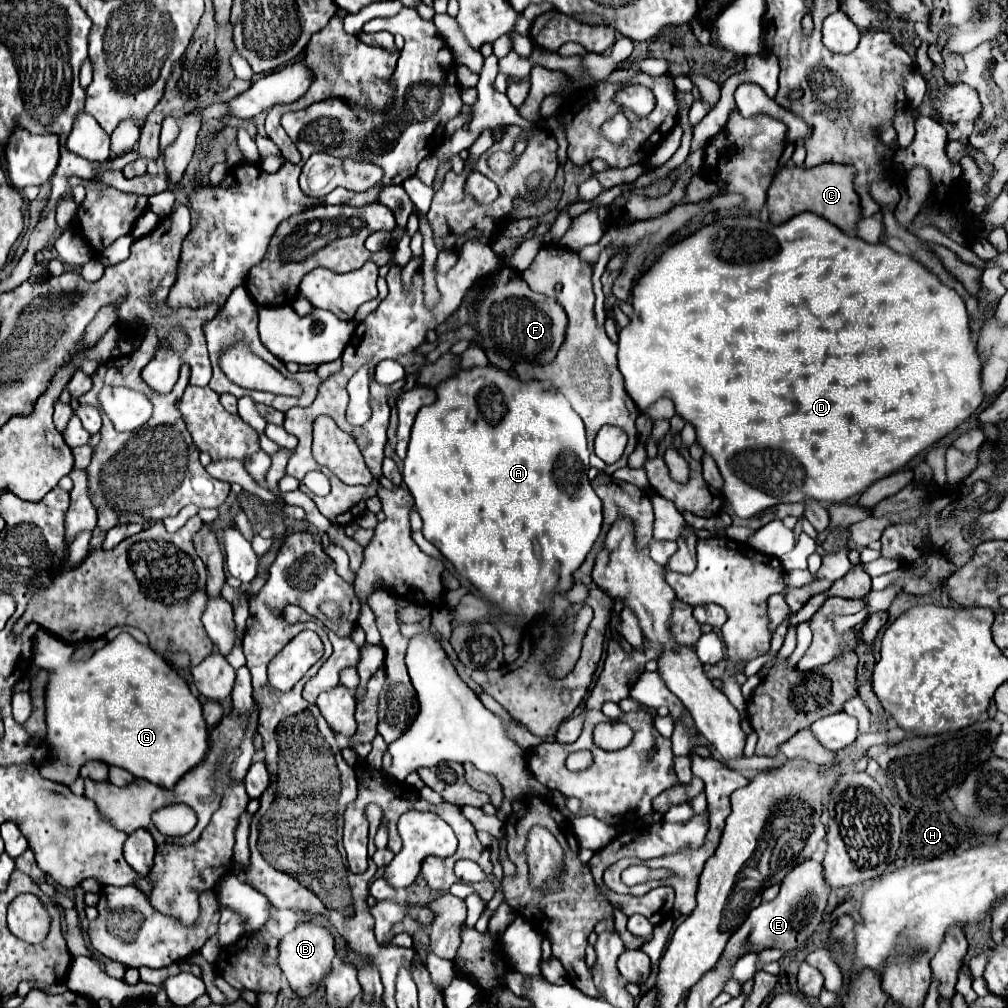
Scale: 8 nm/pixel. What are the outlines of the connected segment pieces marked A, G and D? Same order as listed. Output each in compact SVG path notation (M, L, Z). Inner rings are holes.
M493 366L461 370L457 376L439 382L435 386L435 394L437 394L435 402L423 406L417 412L411 430L405 468L403 468L403 482L407 484L411 496L415 498L415 508L423 518L423 536L431 544L435 544L439 552L455 566L455 570L461 576L465 576L481 592L481 596L489 604L495 604L503 614L517 616L523 622L529 622L535 616L567 614L567 610L571 608L571 602L567 600L567 592L573 588L573 572L585 562L585 556L591 552L595 540L599 538L603 524L601 498L595 494L587 478L589 448L587 448L585 426L581 416L569 406L569 402L563 398L563 394L557 392L557 388L551 382L539 382L539 380L521 382L511 374L497 370Z
M39 628L37 638L33 638L33 664L49 670L49 686L45 694L45 722L51 758L39 766L43 778L69 786L71 774L89 760L101 760L109 766L119 766L129 770L135 778L145 778L157 786L173 788L177 780L195 768L209 750L207 724L201 716L201 702L191 694L187 682L149 646L139 644L129 634L119 634L115 640L107 642L87 660L73 662L67 658L67 642Z
M803 212L797 214L795 218L791 218L785 224L773 226L773 224L763 224L757 216L721 216L711 224L701 226L697 232L693 232L691 236L683 238L681 242L669 246L653 264L651 268L635 282L633 286L633 318L629 322L629 326L625 326L619 332L619 370L625 378L625 390L631 396L631 400L637 404L639 410L651 406L653 402L657 402L661 396L669 398L675 404L675 414L679 414L683 420L687 420L689 424L693 424L695 432L697 432L697 444L705 450L705 454L713 456L713 460L717 462L717 466L721 468L721 476L725 480L725 496L731 502L733 512L739 518L751 518L757 512L783 504L783 502L803 502L803 498L813 498L813 500L821 500L821 502L843 502L855 494L861 494L865 488L869 488L873 482L885 478L885 474L891 474L899 468L903 468L911 458L915 458L919 452L923 452L925 448L929 448L931 444L935 444L937 440L941 440L943 436L947 436L949 432L953 432L961 422L965 422L983 402L983 390L981 390L981 366L983 360L979 358L977 346L971 340L971 330L969 330L969 318L967 318L967 310L965 310L965 302L963 298L949 286L943 286L939 282L939 278L929 272L923 264L915 262L913 258L905 256L905 254L897 254L893 252L889 246L885 244L867 244L857 236L847 236L845 232L841 232L837 226L833 226L831 222L825 222L825 218L819 218L813 212Z

